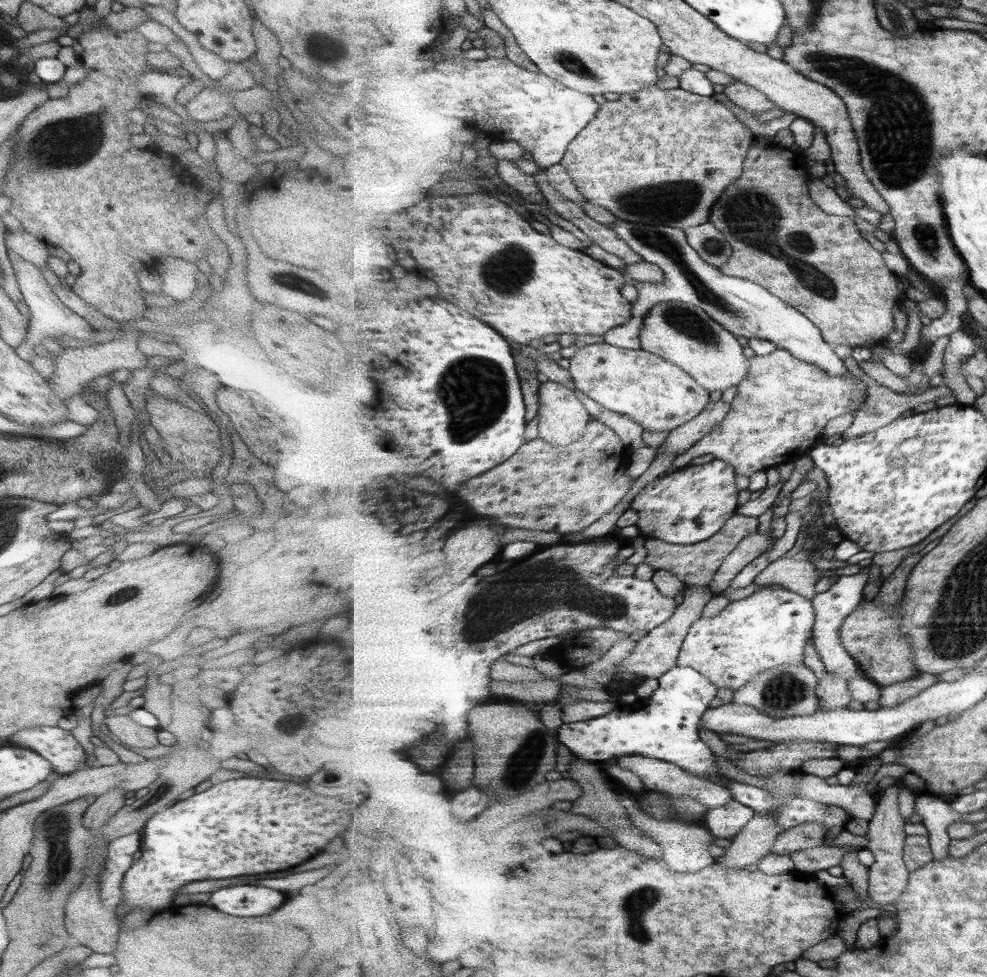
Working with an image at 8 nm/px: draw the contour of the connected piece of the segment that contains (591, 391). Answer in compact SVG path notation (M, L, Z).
M607 342L596 343L579 349L572 362L570 371L579 390L610 410L629 415L644 426L645 430L673 431L700 416L711 401L711 391L701 386L689 372L676 363L644 349L630 350Z

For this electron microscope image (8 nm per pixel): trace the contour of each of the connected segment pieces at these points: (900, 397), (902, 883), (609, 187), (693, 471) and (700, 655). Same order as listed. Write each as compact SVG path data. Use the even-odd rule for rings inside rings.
M852 355L845 358L845 363L849 367L849 372L852 372L857 377L864 379L864 384L868 384L868 388L870 388L868 402L866 402L861 410L856 412L856 419L854 423L843 435L843 437L848 441L850 439L855 439L864 436L865 434L880 430L881 428L892 424L895 420L898 420L904 412L918 408L918 406L922 406L922 404L928 404L928 402L938 403L956 400L956 391L953 391L947 384L924 391L919 395L902 394L882 385L881 383L878 383L878 380L874 380L874 378L868 376L868 374L866 374L866 372L864 372L864 370L858 365L858 360L855 360Z
M901 780L890 785L880 794L879 809L876 816L870 822L870 847L877 854L878 862L872 867L870 872L870 896L881 905L895 904L895 902L905 893L911 881L912 871L909 869L905 859L905 846L907 841L904 826L906 818L901 811Z
M657 84L602 105L596 120L569 147L562 163L590 202L611 210L632 223L672 226L686 230L712 222L714 205L745 171L745 162L757 137L738 116L714 100L682 88L662 89Z
M716 459L714 462L688 466L678 469L672 474L664 475L662 479L658 479L648 484L633 500L629 506L635 509L639 514L636 522L641 535L652 537L664 542L678 545L696 545L706 543L718 534L738 512L738 504L740 504L740 488L738 488L738 474L730 461Z
M766 586L732 604L714 618L702 618L686 637L679 666L689 666L722 688L742 690L765 670L783 664L803 664L818 612L813 600L790 589Z

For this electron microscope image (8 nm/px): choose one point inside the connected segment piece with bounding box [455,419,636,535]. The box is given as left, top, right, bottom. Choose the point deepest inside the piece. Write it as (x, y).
(557, 488)

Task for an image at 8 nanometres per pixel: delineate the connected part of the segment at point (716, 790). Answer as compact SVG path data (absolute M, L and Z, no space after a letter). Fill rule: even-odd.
M642 755L625 756L619 758L617 762L623 767L637 772L644 779L648 791L660 791L668 793L671 796L687 794L688 796L697 798L701 804L705 804L710 809L717 809L721 806L726 806L726 804L735 799L734 795L731 794L724 785L694 776L694 774L690 774L690 772L684 770L681 766L671 762Z

